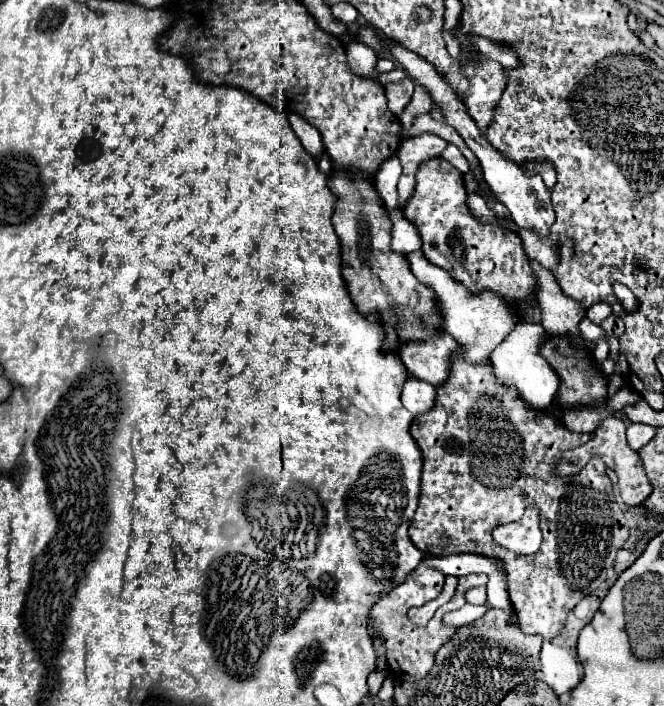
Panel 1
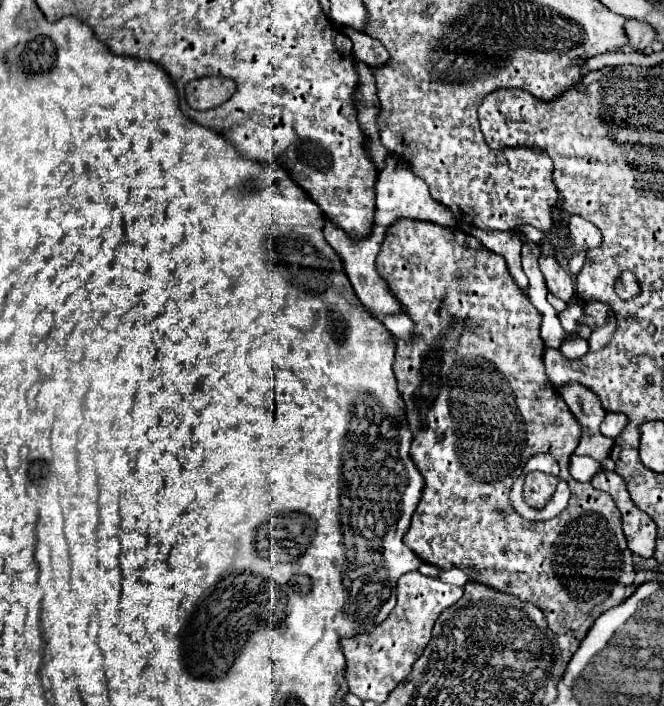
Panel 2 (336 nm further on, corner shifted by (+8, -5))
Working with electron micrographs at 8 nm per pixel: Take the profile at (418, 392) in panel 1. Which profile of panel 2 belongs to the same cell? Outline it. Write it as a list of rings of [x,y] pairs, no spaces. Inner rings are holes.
[[[400,313],[396,317],[384,317],[382,323],[394,337],[398,337],[402,341],[412,341],[414,331],[416,331],[416,323],[412,323],[406,313]]]

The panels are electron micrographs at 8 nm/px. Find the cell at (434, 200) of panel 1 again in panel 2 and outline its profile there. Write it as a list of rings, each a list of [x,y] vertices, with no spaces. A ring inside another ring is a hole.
[[[398,219],[394,225],[388,227],[386,231],[386,239],[382,243],[382,251],[378,255],[378,271],[384,277],[384,281],[388,283],[390,291],[396,295],[396,299],[404,305],[404,311],[414,319],[416,323],[416,333],[414,339],[410,343],[404,343],[398,339],[396,343],[396,361],[394,361],[394,375],[398,379],[398,389],[400,395],[404,393],[404,403],[406,403],[406,419],[410,425],[410,431],[414,435],[412,447],[410,447],[410,455],[414,465],[418,467],[418,471],[422,473],[426,485],[420,497],[420,503],[412,515],[412,525],[404,537],[404,543],[424,561],[424,563],[432,563],[440,569],[462,569],[470,581],[494,587],[502,593],[508,595],[516,595],[522,601],[534,603],[536,607],[542,609],[546,623],[550,627],[552,633],[568,633],[572,623],[576,619],[580,619],[582,615],[586,615],[586,601],[594,601],[596,597],[596,585],[604,585],[604,583],[622,583],[622,585],[630,585],[634,583],[634,565],[632,565],[632,551],[626,545],[626,537],[622,531],[622,515],[614,503],[614,499],[600,491],[594,489],[592,483],[580,483],[576,479],[572,479],[568,465],[570,465],[570,457],[576,451],[578,443],[580,443],[580,423],[578,419],[572,415],[570,407],[566,405],[566,401],[556,393],[556,389],[552,389],[552,383],[548,381],[548,377],[544,377],[544,365],[542,365],[542,353],[544,353],[544,343],[540,341],[540,311],[530,303],[528,295],[516,285],[516,281],[512,279],[512,275],[508,273],[506,261],[502,255],[486,249],[486,247],[466,247],[460,245],[456,241],[456,229],[454,227],[442,227],[430,221],[414,221],[414,219]],[[536,453],[550,453],[556,461],[562,461],[562,477],[564,481],[570,485],[572,497],[568,507],[562,511],[562,515],[552,517],[548,521],[524,521],[524,517],[518,517],[516,511],[512,511],[508,515],[506,521],[502,521],[500,527],[496,527],[496,509],[512,509],[510,507],[510,489],[516,481],[516,477],[522,475],[522,469],[526,465],[526,461],[536,455]]]

